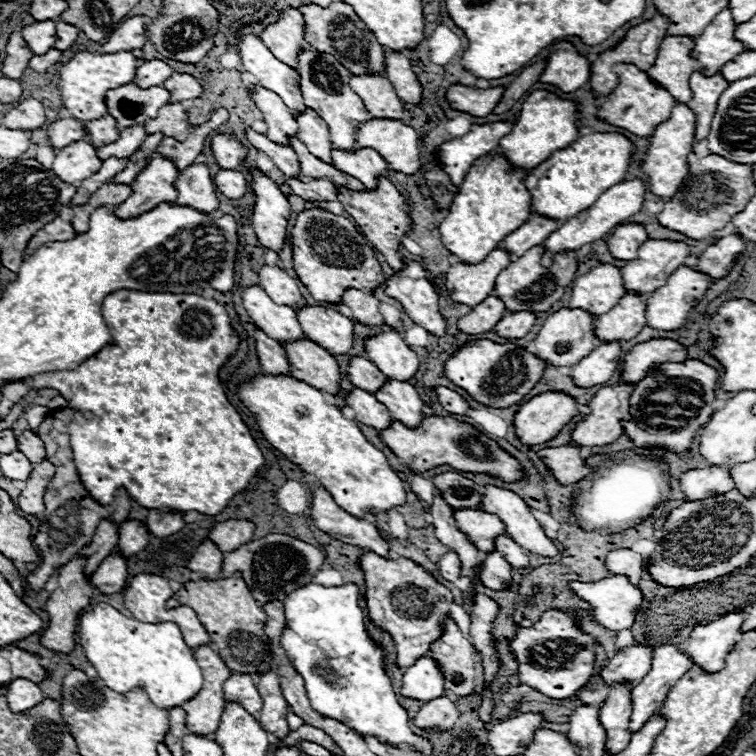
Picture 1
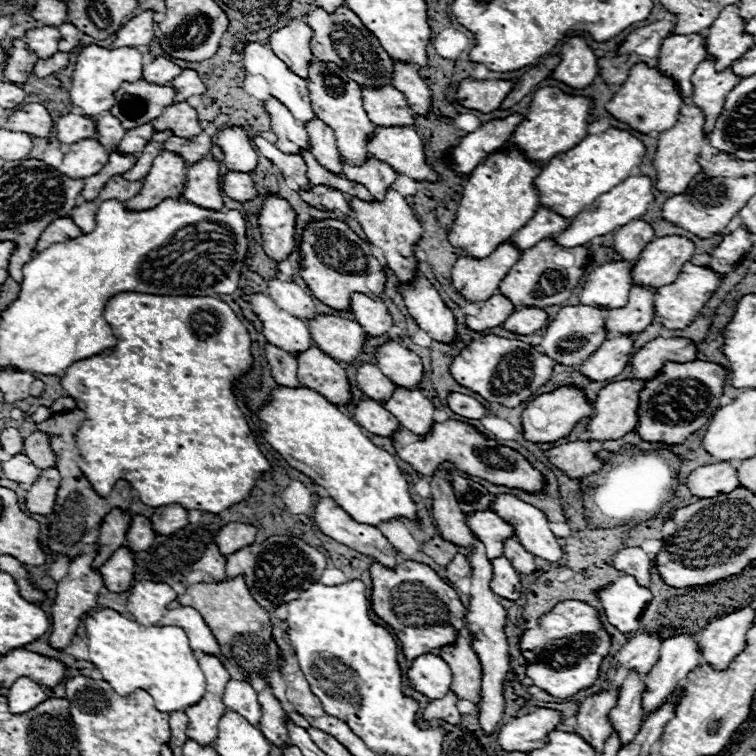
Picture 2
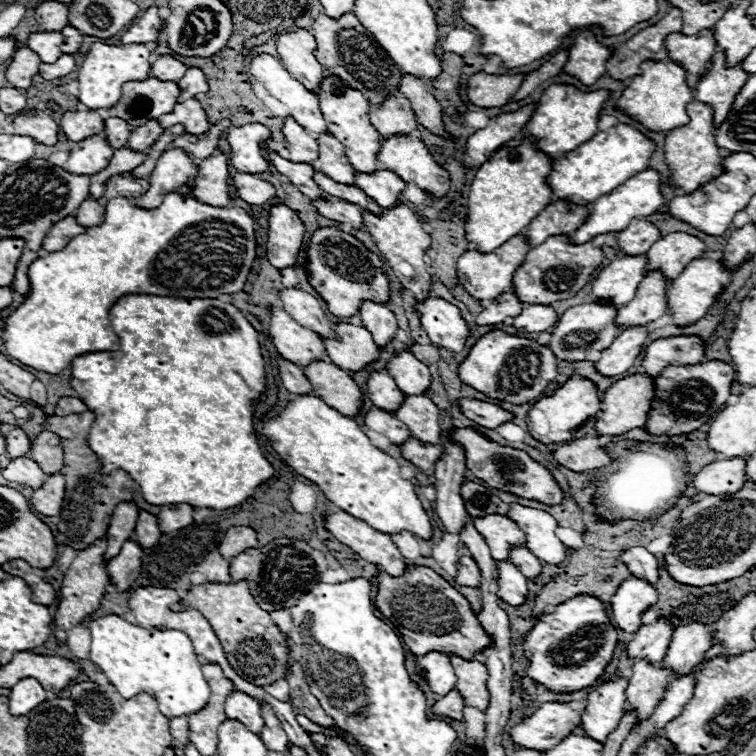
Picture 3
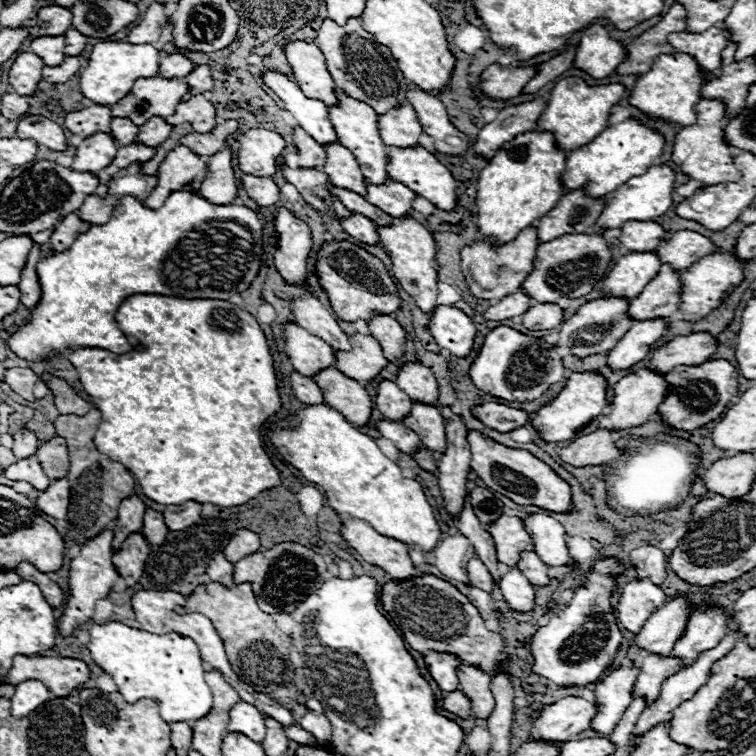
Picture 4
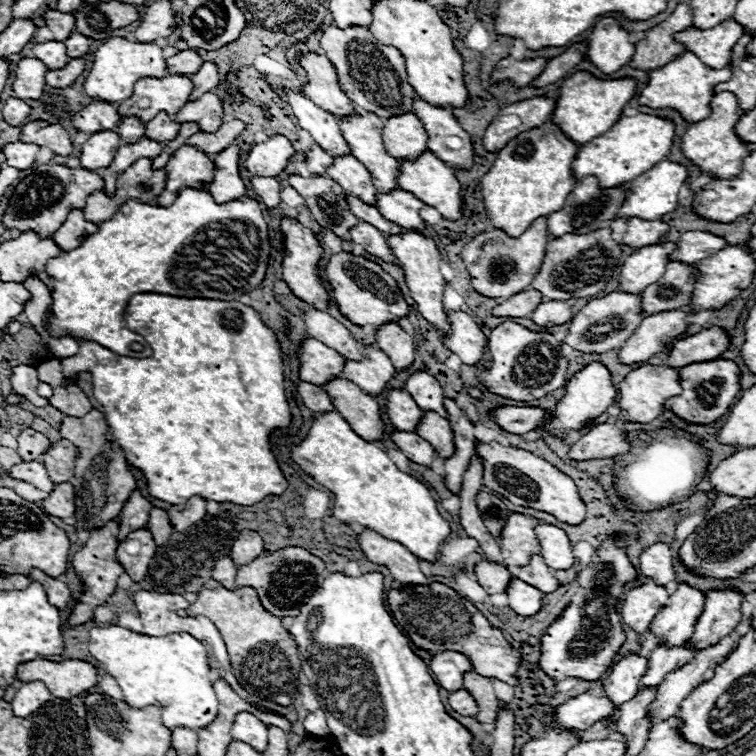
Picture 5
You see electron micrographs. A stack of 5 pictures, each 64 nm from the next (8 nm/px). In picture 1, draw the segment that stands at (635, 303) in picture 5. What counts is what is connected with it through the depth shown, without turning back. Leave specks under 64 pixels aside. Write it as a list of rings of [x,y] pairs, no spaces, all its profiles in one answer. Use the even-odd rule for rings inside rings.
[[[562,308],[544,320],[538,336],[530,344],[530,350],[548,366],[574,366],[594,350],[594,344],[598,344],[594,338],[594,316],[588,316],[584,310]]]

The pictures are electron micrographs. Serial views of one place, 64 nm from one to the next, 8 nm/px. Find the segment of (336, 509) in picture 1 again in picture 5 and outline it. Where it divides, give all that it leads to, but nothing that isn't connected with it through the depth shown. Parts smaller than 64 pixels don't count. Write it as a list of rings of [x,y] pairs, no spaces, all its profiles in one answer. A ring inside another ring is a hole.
[[[362,528],[356,540],[364,556],[374,564],[386,566],[396,582],[428,584],[428,578],[418,568],[416,556],[410,550],[406,550],[400,542],[388,540],[370,528]]]

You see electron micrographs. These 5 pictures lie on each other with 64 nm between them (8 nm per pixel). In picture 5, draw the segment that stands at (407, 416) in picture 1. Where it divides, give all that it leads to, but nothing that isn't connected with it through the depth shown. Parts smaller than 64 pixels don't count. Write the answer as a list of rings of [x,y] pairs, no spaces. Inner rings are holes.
[[[424,412],[416,432],[442,456],[450,458],[454,454],[454,434],[450,430],[450,422],[436,412]]]

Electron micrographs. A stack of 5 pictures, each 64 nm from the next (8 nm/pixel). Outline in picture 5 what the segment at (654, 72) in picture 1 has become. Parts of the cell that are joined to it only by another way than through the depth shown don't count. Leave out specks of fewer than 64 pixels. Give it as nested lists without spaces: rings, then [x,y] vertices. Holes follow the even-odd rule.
[[[726,20],[708,30],[688,28],[686,32],[678,32],[674,40],[686,46],[688,52],[696,54],[710,68],[726,68],[730,62],[730,48],[742,36],[742,26],[734,20]]]

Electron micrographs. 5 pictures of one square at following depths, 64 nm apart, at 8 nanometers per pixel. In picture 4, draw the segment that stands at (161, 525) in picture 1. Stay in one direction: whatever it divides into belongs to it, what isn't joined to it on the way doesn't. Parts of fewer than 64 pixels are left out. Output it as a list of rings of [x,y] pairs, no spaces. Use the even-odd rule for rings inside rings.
[[[186,502],[186,504],[178,504],[178,506],[166,506],[164,514],[164,522],[166,528],[172,530],[184,530],[188,526],[192,526],[194,522],[198,522],[200,518],[200,504],[198,502]]]

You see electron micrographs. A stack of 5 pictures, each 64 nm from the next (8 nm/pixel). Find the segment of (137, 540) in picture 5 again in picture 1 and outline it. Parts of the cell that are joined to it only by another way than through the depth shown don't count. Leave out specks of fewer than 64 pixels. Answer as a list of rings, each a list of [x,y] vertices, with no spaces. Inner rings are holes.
[[[112,554],[110,558],[102,560],[98,570],[92,574],[92,584],[102,594],[122,592],[126,588],[126,580],[128,580],[126,558],[122,558],[120,554]]]

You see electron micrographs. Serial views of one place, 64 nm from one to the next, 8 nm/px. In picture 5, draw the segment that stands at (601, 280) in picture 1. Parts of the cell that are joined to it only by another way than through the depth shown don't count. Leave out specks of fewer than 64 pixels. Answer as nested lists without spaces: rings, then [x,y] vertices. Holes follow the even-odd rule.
[[[674,242],[648,246],[632,252],[624,258],[618,276],[618,290],[628,294],[640,294],[646,286],[662,278],[668,264],[668,254],[676,248]]]

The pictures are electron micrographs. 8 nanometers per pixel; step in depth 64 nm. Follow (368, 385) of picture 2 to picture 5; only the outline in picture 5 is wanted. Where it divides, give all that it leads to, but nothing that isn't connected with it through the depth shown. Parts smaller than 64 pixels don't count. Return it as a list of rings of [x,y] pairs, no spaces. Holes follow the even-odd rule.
[[[388,388],[384,394],[384,406],[388,406],[388,420],[394,428],[416,432],[416,424],[422,416],[422,410],[416,406],[410,394],[396,388]]]

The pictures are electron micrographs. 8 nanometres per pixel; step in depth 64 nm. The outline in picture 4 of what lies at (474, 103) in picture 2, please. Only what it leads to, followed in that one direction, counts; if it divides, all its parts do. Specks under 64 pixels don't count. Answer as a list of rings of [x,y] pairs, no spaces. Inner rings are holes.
[[[488,66],[480,74],[480,94],[490,100],[508,100],[520,94],[524,84],[536,74],[536,68],[498,68]]]

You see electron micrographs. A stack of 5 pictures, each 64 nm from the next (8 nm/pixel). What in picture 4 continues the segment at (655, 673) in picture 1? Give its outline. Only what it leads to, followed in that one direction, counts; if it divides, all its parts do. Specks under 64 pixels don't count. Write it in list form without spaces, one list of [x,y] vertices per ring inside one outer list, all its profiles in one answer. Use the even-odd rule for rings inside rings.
[[[698,608],[688,624],[680,640],[676,640],[672,656],[682,660],[682,666],[690,666],[700,652],[714,648],[726,636],[726,610],[724,608]]]

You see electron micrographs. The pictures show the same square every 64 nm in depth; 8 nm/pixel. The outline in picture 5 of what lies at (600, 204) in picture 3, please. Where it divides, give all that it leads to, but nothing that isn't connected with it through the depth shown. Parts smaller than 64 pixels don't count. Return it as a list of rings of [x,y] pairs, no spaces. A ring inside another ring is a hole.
[[[664,160],[662,164],[656,164],[654,168],[650,168],[650,172],[644,172],[642,176],[634,178],[630,182],[630,192],[622,204],[622,208],[618,210],[616,218],[642,218],[642,220],[656,220],[658,216],[664,216],[668,212],[672,212],[678,204],[678,190],[684,186],[684,182],[688,180],[688,170],[682,164],[676,162],[668,162]]]

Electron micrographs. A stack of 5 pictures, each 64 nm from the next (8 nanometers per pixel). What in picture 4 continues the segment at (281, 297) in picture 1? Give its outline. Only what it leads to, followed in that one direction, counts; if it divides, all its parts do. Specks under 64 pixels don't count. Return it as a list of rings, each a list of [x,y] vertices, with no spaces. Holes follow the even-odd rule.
[[[300,296],[290,300],[290,310],[294,314],[294,320],[298,326],[306,328],[314,336],[320,336],[326,340],[332,348],[340,350],[350,350],[348,336],[340,330],[336,318],[316,300],[314,296]]]

